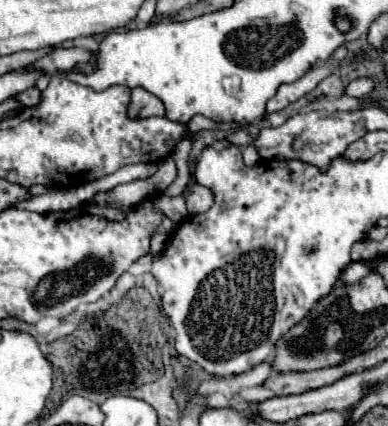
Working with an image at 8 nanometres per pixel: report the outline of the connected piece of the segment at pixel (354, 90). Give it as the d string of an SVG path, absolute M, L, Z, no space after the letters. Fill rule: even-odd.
M356 79L356 81L352 81L348 87L346 87L346 95L350 95L350 97L364 97L366 93L370 93L372 91L372 81L370 79Z

